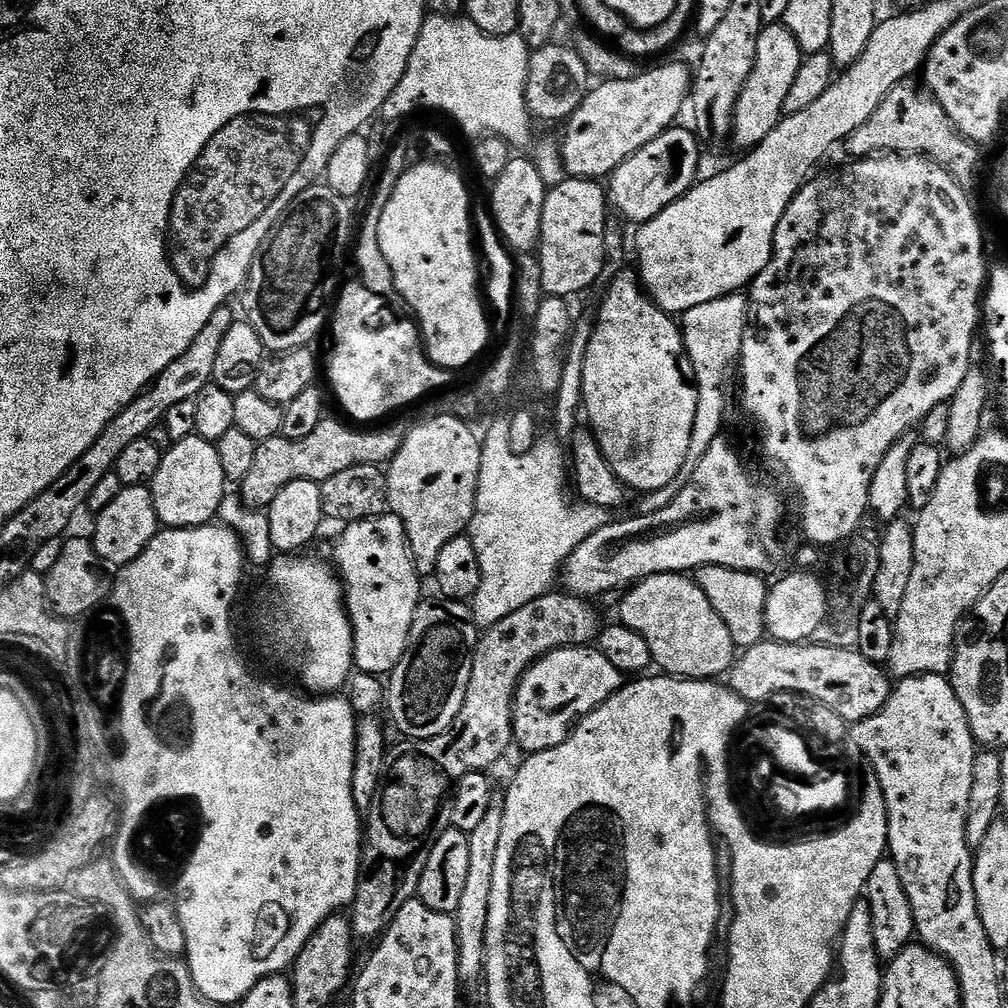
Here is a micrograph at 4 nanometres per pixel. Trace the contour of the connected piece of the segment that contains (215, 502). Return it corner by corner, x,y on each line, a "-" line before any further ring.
198,435
175,441
173,448
161,455
158,474
154,474
150,487
154,510
164,528
197,528
213,523
224,504
226,489
215,443

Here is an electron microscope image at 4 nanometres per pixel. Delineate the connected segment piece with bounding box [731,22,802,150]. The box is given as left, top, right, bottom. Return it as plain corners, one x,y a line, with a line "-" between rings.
777,22
764,26
758,38
757,58
754,68
746,79
744,89
737,100
735,115
732,117
731,135
736,138
740,150
751,150
760,144
774,130
774,126
782,119
783,103
794,78
798,75
798,66
802,53
794,34

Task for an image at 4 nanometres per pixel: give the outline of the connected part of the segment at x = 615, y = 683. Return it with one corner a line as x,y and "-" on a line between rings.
596,646
559,648
535,660
524,672
512,700
512,734
524,754
545,752
572,733
578,721
623,688
625,673
613,666

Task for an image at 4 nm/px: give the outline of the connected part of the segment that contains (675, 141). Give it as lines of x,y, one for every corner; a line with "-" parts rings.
673,126
668,128
654,141
648,142
641,150
636,151
615,169
609,177
606,186
606,196
609,205
616,208
617,212
626,219
641,224
654,219
668,205
672,205
678,198
682,197
697,183
700,168
700,142
697,135
686,126

